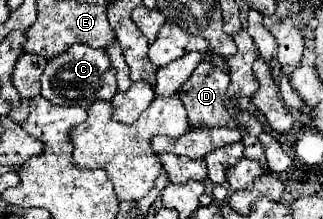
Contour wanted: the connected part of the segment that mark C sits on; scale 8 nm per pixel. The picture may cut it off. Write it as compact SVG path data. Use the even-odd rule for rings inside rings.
M76 44L66 52L48 60L42 76L42 96L52 104L60 106L82 106L88 108L98 100L112 100L116 86L116 70L110 64L108 54L102 48L92 48L88 44Z

